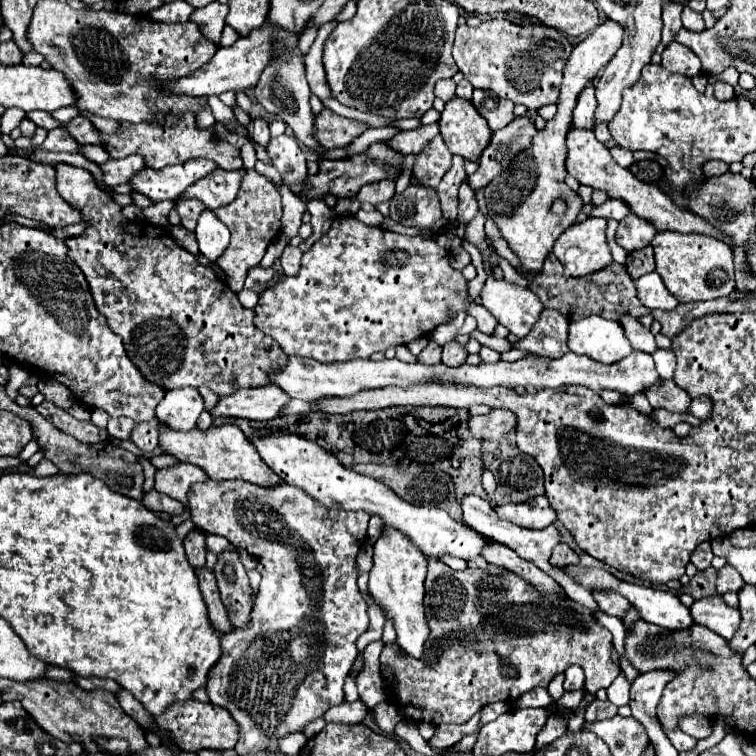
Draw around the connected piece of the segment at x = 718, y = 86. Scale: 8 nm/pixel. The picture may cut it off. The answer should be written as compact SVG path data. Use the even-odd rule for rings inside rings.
M716 81L716 83L714 83L714 95L716 95L720 101L728 101L728 99L734 97L734 89L732 89L732 85L728 85L728 83L724 83L724 81Z

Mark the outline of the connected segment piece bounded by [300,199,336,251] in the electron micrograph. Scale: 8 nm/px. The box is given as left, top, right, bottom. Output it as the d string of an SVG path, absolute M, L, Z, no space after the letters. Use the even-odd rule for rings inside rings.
M318 199L318 201L308 201L308 211L310 211L310 215L312 215L312 221L310 221L310 225L314 227L314 235L312 237L308 237L306 241L302 241L302 245L300 245L300 249L302 251L308 251L328 229L330 229L330 225L332 225L332 219L336 217L336 213L334 213L334 209L330 209L322 199Z

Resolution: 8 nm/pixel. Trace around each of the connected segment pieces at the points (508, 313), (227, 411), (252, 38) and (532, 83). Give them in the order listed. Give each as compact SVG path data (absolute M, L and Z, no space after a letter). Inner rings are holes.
M486 235L486 243L488 243L488 249L490 249L490 271L488 271L488 277L486 277L486 283L480 291L480 299L482 299L482 305L498 319L498 323L502 323L512 335L516 337L526 337L530 333L530 327L538 321L544 305L540 305L540 299L530 293L530 289L524 289L520 285L514 285L514 283L508 283L506 279L496 279L494 277L494 269L500 267L500 255L496 253L490 237Z
M274 385L252 387L252 389L238 389L232 395L218 397L216 407L210 411L214 417L242 417L250 421L268 421L278 417L282 405L288 403L290 397L284 397L280 389Z
M262 25L260 29L254 29L250 35L240 37L234 45L220 47L216 51L216 55L198 71L186 75L186 77L180 77L176 81L160 81L160 89L164 89L164 93L174 93L174 95L210 97L210 95L220 95L220 93L230 91L230 89L232 91L244 91L248 87L254 87L256 81L260 79L260 73L268 65L268 61L272 61L270 41L274 37L280 37L288 47L292 47L300 39L300 35L296 35L296 33L286 33L286 31L272 29L270 25Z
M488 19L478 27L468 27L466 23L458 25L452 57L464 79L468 79L474 89L490 89L498 97L522 103L530 113L534 113L546 103L556 103L562 67L570 55L570 49L572 45L568 37L564 37L564 51L560 51L560 47L552 49L546 43L536 41L520 25L506 19Z

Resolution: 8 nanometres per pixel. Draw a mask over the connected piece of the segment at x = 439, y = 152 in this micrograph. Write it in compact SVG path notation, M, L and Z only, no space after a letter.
M436 135L424 147L424 151L416 155L412 179L416 179L418 183L424 183L428 187L436 187L440 183L440 179L444 177L444 173L450 169L450 165L452 165L452 153L448 151L444 139L440 135Z

